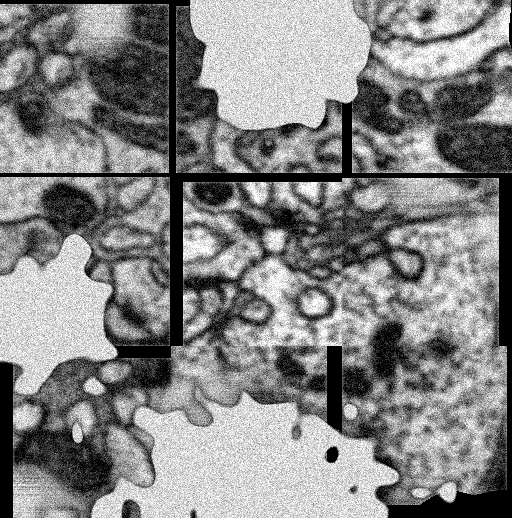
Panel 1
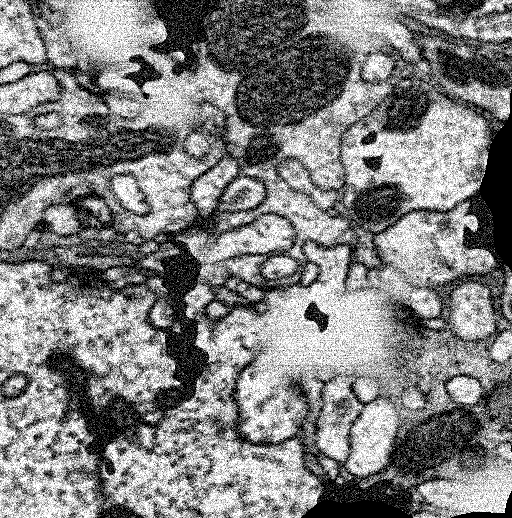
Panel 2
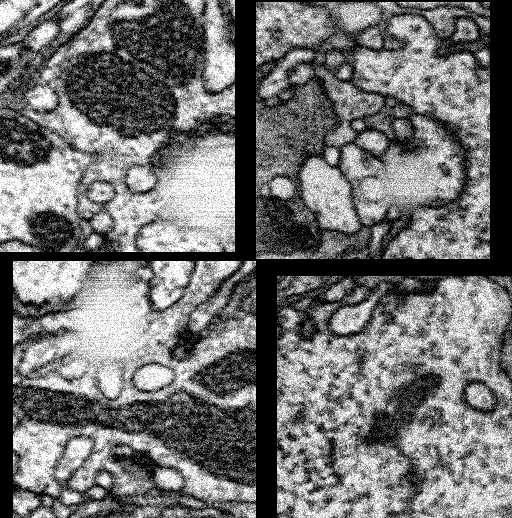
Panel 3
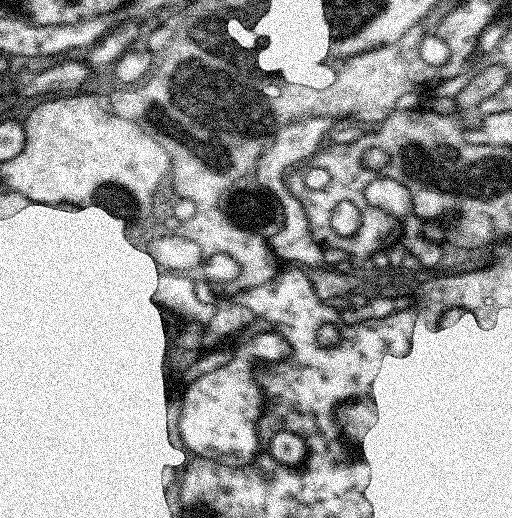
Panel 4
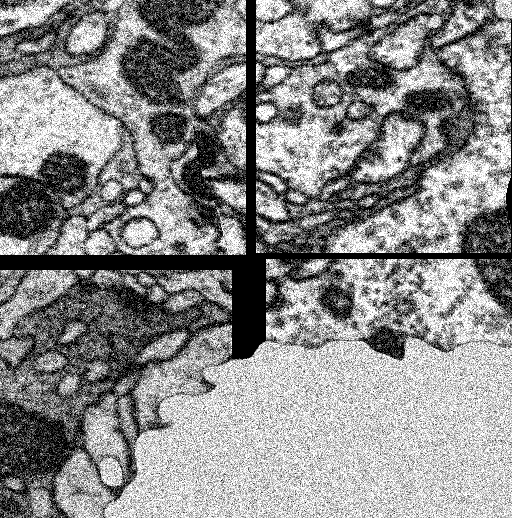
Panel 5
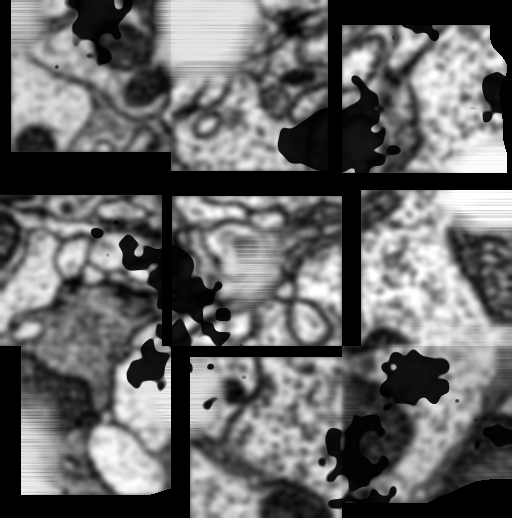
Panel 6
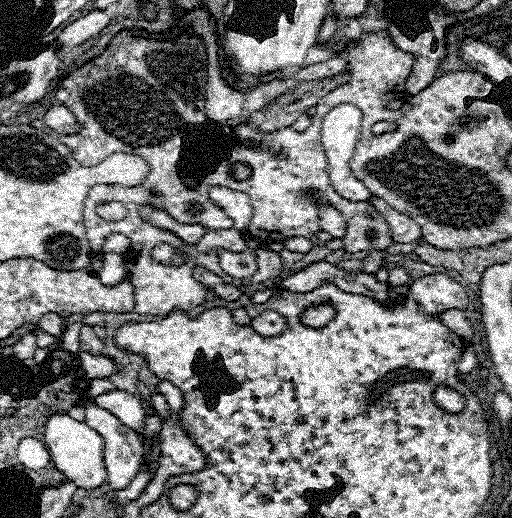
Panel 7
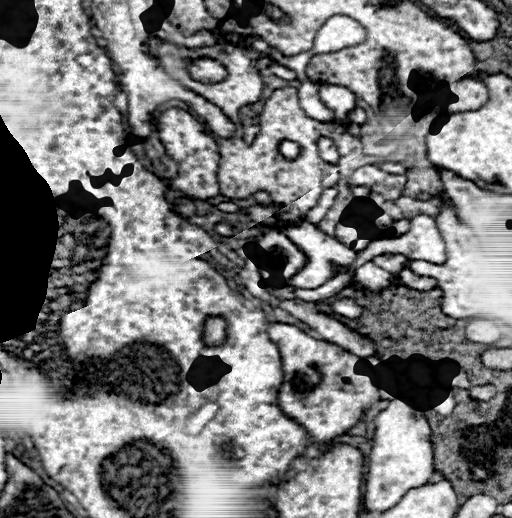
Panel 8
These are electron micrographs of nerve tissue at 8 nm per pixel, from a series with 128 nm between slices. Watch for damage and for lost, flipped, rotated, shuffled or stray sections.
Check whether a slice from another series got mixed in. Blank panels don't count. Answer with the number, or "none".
none

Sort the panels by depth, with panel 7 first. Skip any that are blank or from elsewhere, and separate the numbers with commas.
7, 3, 2, 1, 4, 5, 6, 8

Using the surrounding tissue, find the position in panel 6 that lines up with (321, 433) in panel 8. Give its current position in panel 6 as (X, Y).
(220, 416)

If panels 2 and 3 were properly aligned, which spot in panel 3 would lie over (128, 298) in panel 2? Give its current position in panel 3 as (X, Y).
(352, 317)

